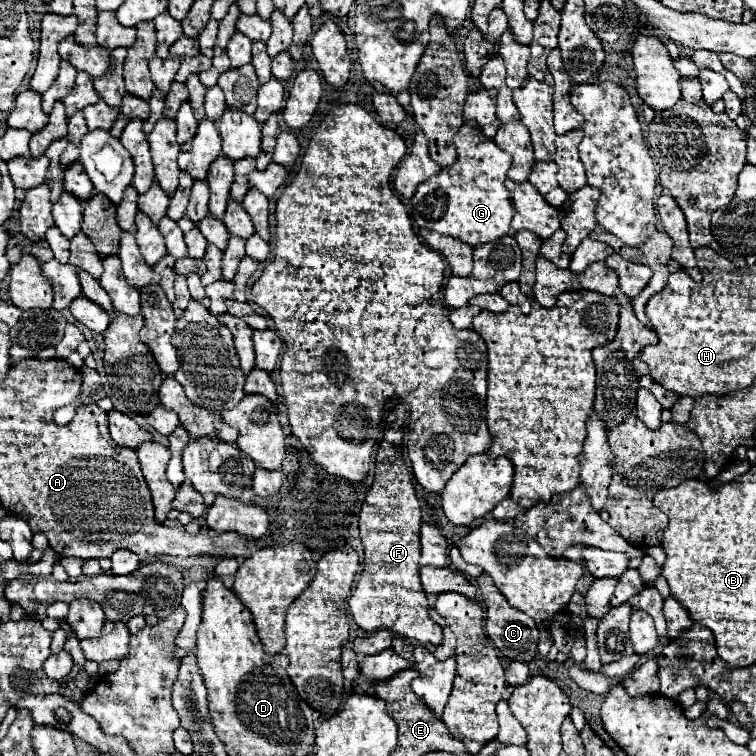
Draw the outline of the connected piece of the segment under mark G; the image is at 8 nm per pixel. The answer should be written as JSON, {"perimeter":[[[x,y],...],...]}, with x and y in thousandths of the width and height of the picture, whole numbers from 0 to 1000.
{"perimeter":[[[626,160],[615,163],[602,179],[604,213],[586,221],[578,231],[560,239],[546,263],[544,284],[554,300],[607,313],[623,327],[652,321],[655,316],[676,308],[679,266],[673,266],[673,253],[665,239],[676,221],[676,208],[665,197],[655,194],[649,184],[636,176],[636,168]]]}

